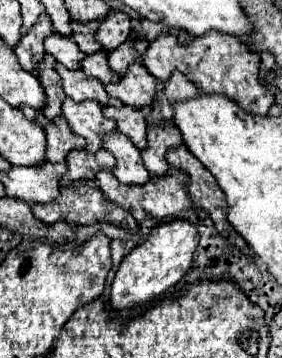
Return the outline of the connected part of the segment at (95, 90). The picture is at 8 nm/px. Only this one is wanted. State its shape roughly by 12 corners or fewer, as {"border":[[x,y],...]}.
{"border":[[55,63],[65,95],[75,101],[95,99],[109,105],[103,83],[81,69]]}

